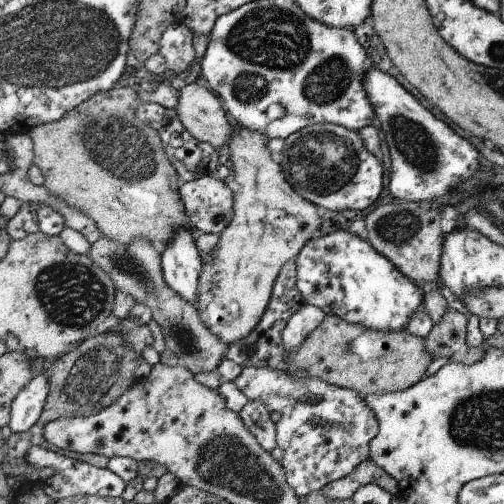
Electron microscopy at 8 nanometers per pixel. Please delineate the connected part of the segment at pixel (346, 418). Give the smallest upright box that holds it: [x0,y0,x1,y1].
[233,367,379,501]

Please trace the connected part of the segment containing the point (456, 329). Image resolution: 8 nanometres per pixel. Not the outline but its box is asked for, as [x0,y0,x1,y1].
[425,307,489,366]

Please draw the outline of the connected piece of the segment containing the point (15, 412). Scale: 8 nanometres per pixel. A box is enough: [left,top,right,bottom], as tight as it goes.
[7,371,49,433]

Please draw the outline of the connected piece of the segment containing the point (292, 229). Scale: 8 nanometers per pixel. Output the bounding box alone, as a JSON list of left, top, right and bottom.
[196,123,322,345]

